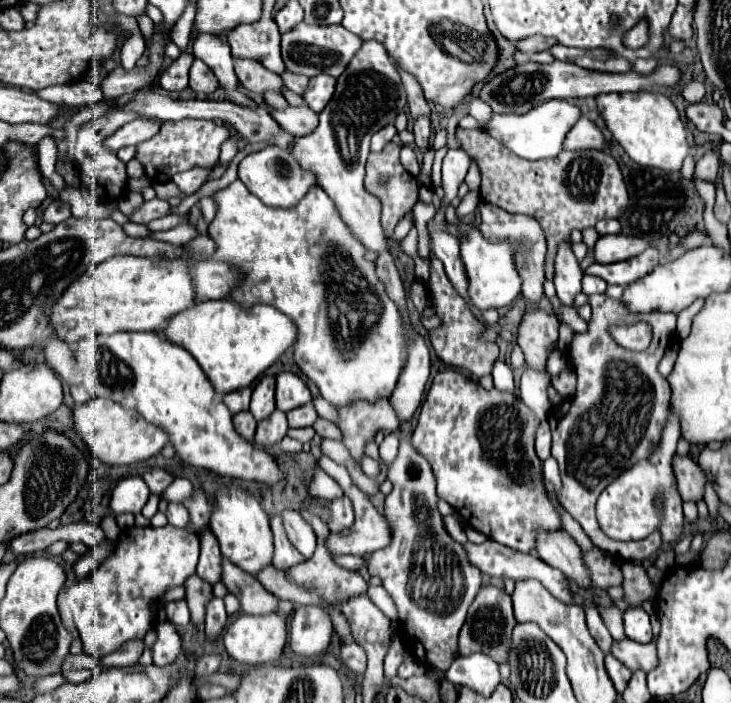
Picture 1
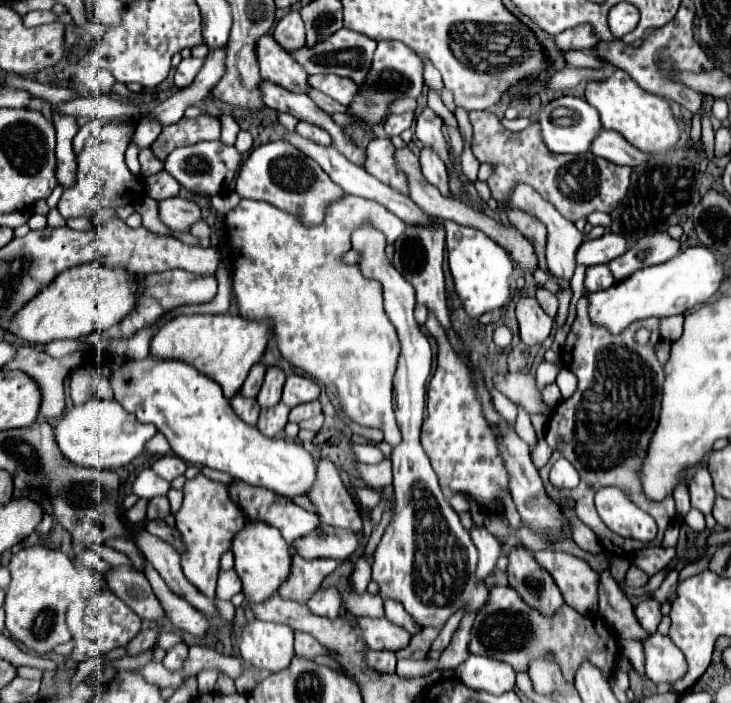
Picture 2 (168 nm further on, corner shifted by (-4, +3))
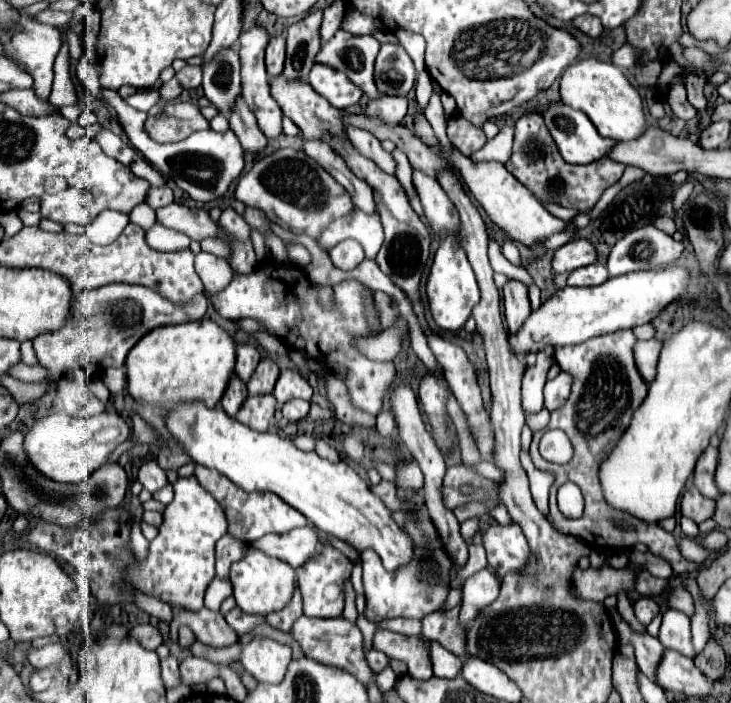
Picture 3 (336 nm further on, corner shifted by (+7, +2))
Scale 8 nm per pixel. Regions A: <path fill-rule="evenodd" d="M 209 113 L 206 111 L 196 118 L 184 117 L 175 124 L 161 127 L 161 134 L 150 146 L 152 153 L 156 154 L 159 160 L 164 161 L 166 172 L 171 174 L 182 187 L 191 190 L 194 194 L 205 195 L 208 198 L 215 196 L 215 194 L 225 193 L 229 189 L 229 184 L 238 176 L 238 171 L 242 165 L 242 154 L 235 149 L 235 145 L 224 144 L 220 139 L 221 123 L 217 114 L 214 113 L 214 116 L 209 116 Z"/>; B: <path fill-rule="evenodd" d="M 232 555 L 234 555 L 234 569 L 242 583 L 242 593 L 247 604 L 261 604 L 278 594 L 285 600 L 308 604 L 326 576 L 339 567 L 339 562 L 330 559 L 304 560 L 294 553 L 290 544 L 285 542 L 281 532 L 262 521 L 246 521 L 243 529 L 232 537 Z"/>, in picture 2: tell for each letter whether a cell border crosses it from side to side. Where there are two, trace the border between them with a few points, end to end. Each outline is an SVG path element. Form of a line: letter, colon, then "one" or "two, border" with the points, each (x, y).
A: two, border (219, 139), (202, 140), (175, 147), (166, 156), (164, 161)
B: two, border (293, 552), (291, 554), (290, 574), (280, 586), (277, 591), (278, 593)

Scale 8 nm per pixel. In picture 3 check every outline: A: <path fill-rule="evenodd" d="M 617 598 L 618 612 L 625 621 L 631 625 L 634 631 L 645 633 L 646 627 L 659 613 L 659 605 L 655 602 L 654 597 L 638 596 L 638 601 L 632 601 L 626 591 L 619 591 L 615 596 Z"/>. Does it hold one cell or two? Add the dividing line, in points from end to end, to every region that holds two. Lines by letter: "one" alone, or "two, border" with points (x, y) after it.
A: two, border (632, 601), (633, 614), (645, 627)

